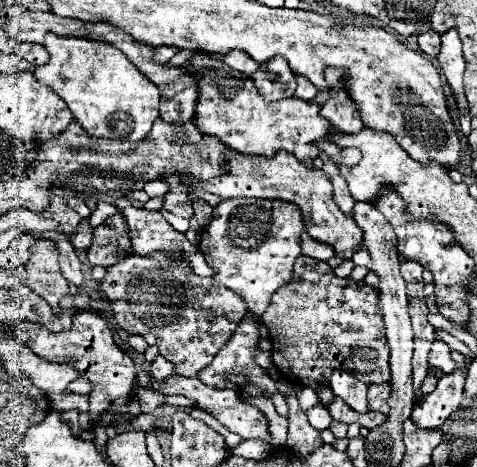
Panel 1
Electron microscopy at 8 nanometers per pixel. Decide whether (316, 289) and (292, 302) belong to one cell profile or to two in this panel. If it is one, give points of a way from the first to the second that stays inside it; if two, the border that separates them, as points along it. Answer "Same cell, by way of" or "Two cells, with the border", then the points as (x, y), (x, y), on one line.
Same cell, by way of (313, 296)

